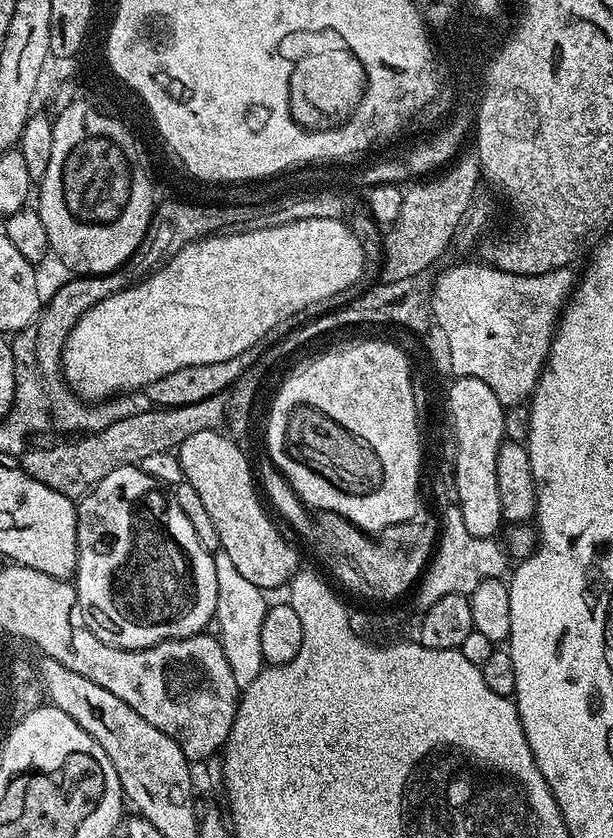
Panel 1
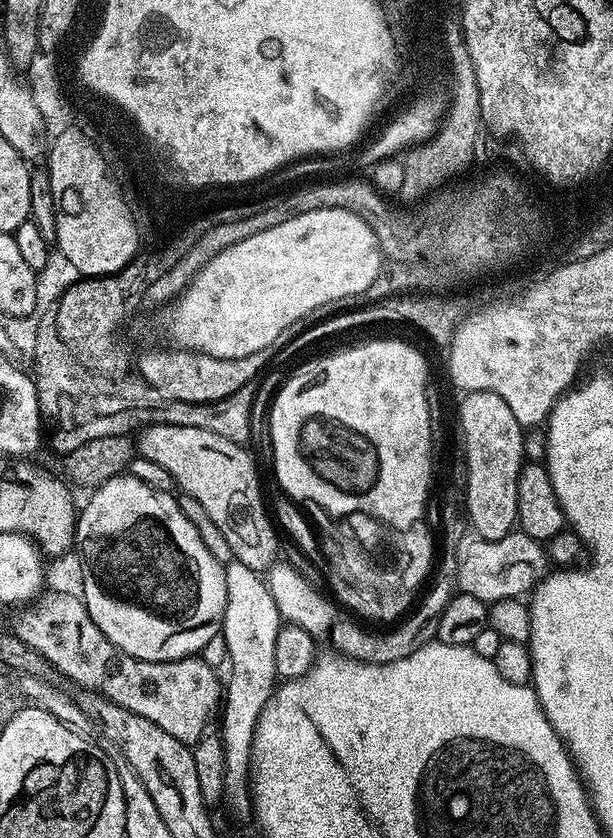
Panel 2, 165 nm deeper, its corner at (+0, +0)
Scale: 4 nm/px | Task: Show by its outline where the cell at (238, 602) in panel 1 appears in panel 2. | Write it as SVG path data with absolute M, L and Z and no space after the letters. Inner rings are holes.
M232 562L225 567L224 577L226 610L222 641L232 669L228 672L228 680L226 676L226 699L222 704L224 718L218 722L218 729L225 750L226 804L232 807L238 819L244 820L254 812L253 797L250 795L252 743L258 718L278 684L274 666L274 638L278 638L282 619L261 573L250 570L250 566Z

